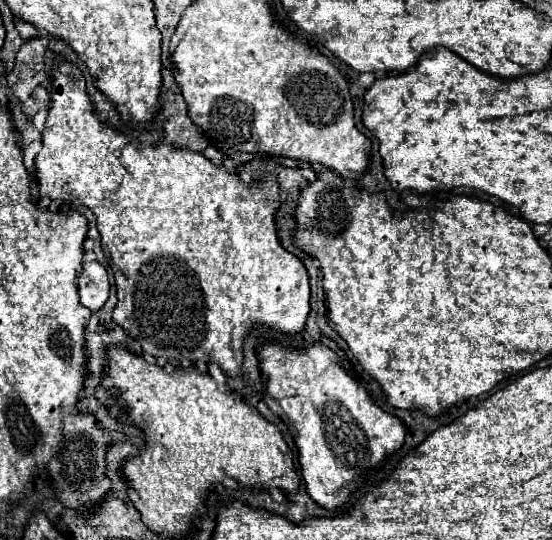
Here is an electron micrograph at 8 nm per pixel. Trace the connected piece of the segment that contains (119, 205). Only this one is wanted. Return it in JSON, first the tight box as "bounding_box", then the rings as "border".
{"bounding_box":[36,59,310,377],"border":[[[56,59],[52,65],[54,81],[52,81],[52,105],[46,117],[46,125],[42,131],[42,151],[36,157],[36,179],[38,179],[38,189],[42,197],[48,197],[52,201],[78,201],[80,205],[88,207],[98,221],[98,231],[102,237],[102,249],[108,255],[108,263],[114,271],[116,279],[116,289],[118,289],[118,303],[116,309],[112,311],[112,319],[116,325],[120,325],[128,337],[136,339],[146,355],[152,355],[154,359],[164,359],[160,363],[170,363],[170,365],[196,365],[202,361],[204,365],[216,363],[226,375],[230,377],[242,377],[242,365],[244,365],[244,341],[252,333],[256,325],[264,325],[272,331],[284,333],[284,335],[296,335],[302,333],[306,327],[306,317],[310,313],[310,285],[308,285],[308,271],[304,263],[288,253],[276,233],[276,211],[280,207],[280,197],[278,197],[278,183],[272,175],[266,175],[266,181],[258,181],[252,187],[246,187],[236,175],[228,173],[224,167],[214,165],[200,153],[192,153],[186,149],[174,149],[170,145],[140,145],[136,141],[128,141],[124,133],[114,131],[108,123],[102,123],[94,107],[90,103],[90,97],[86,93],[86,81],[80,69],[68,61]]]}

